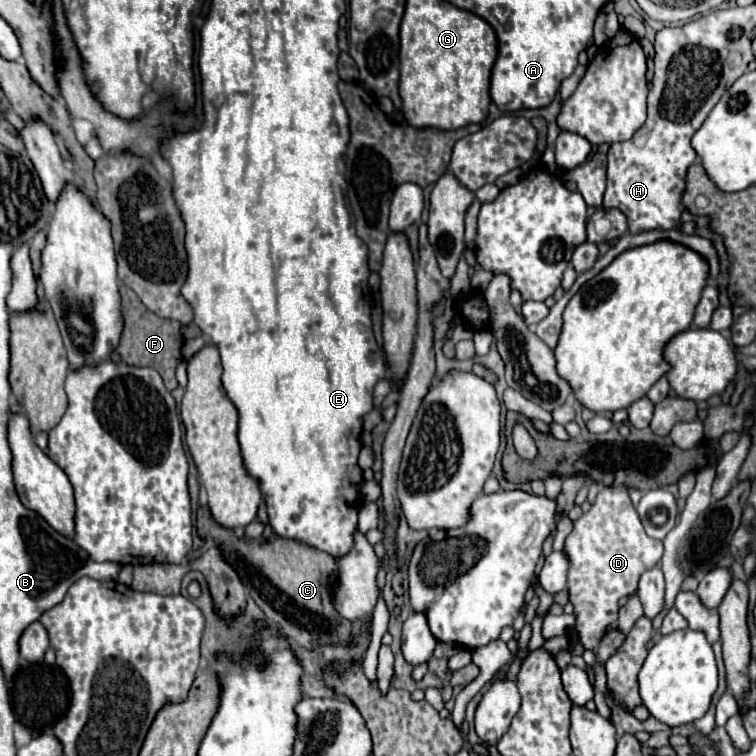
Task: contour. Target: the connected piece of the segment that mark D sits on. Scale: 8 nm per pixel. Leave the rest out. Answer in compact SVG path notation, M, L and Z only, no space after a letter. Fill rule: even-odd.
M626 485L604 487L592 509L584 513L566 537L564 555L568 557L568 593L574 605L574 633L586 649L596 649L606 625L618 619L618 599L636 591L640 573L652 569L662 559L662 541L646 535Z

